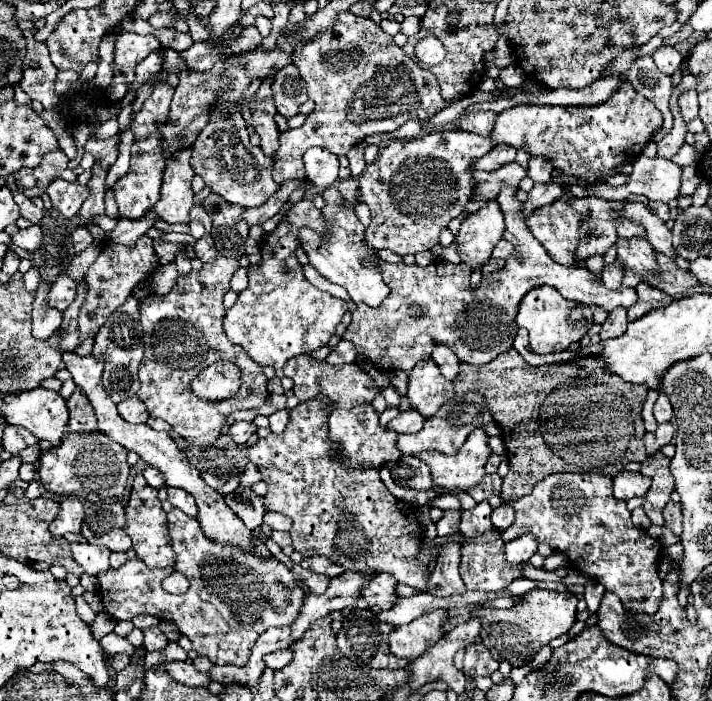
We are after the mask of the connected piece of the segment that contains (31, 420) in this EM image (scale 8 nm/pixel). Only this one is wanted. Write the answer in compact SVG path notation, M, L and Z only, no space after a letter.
M35 388L29 392L15 392L15 394L5 394L5 404L3 404L3 416L7 420L7 424L15 424L15 426L23 426L27 428L33 436L37 436L39 440L47 440L53 446L61 444L61 438L67 434L67 420L69 420L69 410L65 400L53 392L53 390L45 390L45 388Z

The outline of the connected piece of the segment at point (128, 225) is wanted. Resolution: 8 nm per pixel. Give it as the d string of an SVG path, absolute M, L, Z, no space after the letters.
M149 210L145 216L141 216L141 220L119 218L115 230L109 234L109 240L117 242L117 244L133 244L133 240L141 238L157 220L159 220L159 216L153 210Z

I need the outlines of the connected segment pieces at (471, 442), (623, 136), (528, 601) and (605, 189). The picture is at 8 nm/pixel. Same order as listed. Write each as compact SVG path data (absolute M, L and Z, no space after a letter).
M483 428L469 434L465 444L453 456L445 456L443 452L417 452L417 458L431 468L435 486L459 490L475 488L481 482L489 456L489 436Z
M623 84L607 102L597 106L515 106L497 116L491 146L509 144L533 156L545 154L555 168L577 180L607 180L617 166L633 162L643 146L661 130L663 116L649 100L637 100L633 86Z
M531 590L523 596L523 602L519 602L517 606L507 608L507 610L497 610L497 608L479 608L479 610L475 610L475 616L481 618L481 624L483 624L483 630L481 630L483 644L491 650L491 654L497 662L505 660L513 668L525 666L527 662L531 662L533 654L539 648L547 646L553 638L569 634L569 630L573 628L573 624L577 620L575 614L577 614L577 598L569 592L553 592L553 590Z
M639 156L633 162L633 172L629 176L629 182L613 188L605 182L597 182L595 194L599 198L607 200L627 200L631 194L643 194L649 200L657 202L669 202L677 198L681 184L681 168L665 158L647 158Z

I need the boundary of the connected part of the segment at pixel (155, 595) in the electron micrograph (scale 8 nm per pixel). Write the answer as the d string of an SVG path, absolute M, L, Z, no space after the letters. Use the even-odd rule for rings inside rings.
M171 508L167 518L171 524L171 538L173 538L173 550L177 552L177 564L167 570L145 568L145 564L139 558L133 558L119 568L110 568L101 572L97 575L97 580L99 594L103 596L102 604L105 606L105 612L115 620L131 620L139 614L153 614L153 616L159 616L161 620L175 622L177 630L193 642L193 650L197 654L207 656L213 664L243 666L249 658L253 644L257 642L257 636L261 636L261 632L265 632L267 628L273 628L273 626L283 628L285 624L293 624L293 620L297 620L297 612L301 612L301 604L305 598L303 590L293 580L291 570L285 564L281 564L277 558L271 556L271 558L263 560L257 556L257 552L255 552L257 536L251 538L251 550L241 552L241 548L233 548L231 544L225 546L225 544L217 544L217 542L209 540L205 536L205 532L201 530L199 520L187 516L179 508ZM173 570L181 572L189 578L191 586L185 594L173 596L161 588L163 578L169 576Z

